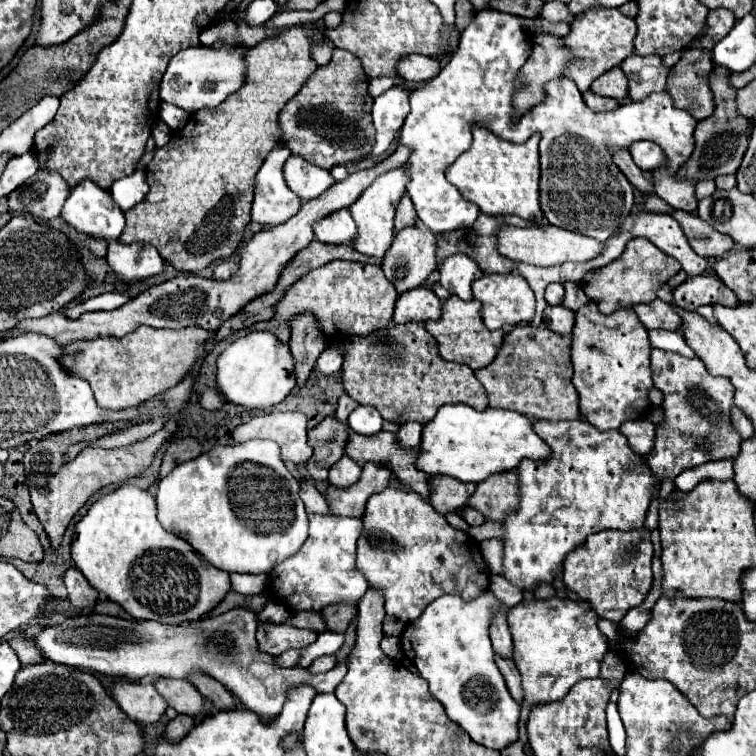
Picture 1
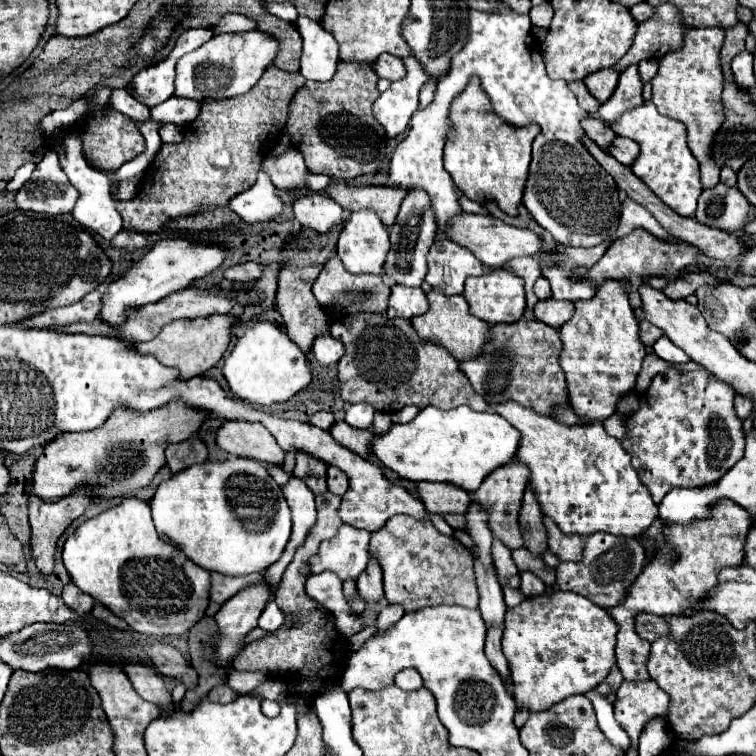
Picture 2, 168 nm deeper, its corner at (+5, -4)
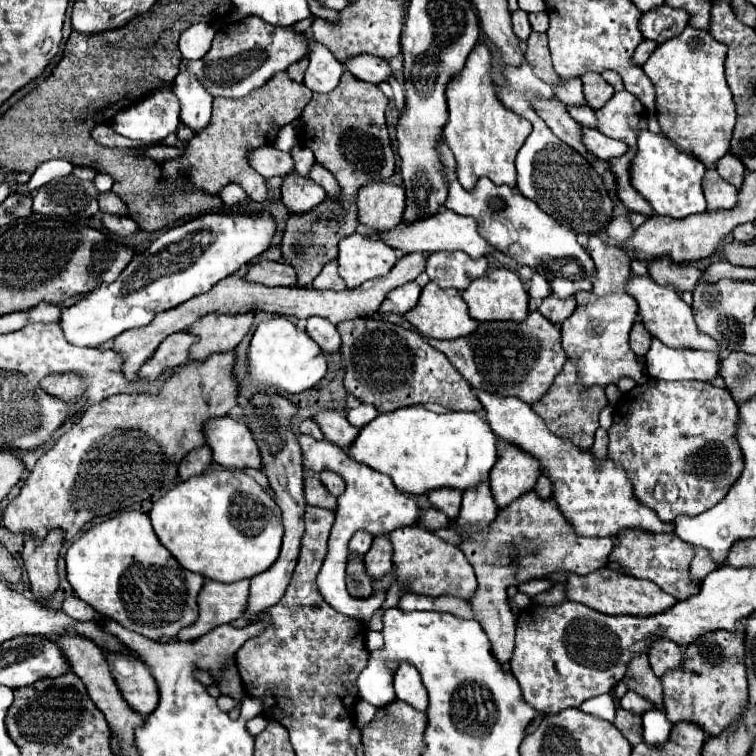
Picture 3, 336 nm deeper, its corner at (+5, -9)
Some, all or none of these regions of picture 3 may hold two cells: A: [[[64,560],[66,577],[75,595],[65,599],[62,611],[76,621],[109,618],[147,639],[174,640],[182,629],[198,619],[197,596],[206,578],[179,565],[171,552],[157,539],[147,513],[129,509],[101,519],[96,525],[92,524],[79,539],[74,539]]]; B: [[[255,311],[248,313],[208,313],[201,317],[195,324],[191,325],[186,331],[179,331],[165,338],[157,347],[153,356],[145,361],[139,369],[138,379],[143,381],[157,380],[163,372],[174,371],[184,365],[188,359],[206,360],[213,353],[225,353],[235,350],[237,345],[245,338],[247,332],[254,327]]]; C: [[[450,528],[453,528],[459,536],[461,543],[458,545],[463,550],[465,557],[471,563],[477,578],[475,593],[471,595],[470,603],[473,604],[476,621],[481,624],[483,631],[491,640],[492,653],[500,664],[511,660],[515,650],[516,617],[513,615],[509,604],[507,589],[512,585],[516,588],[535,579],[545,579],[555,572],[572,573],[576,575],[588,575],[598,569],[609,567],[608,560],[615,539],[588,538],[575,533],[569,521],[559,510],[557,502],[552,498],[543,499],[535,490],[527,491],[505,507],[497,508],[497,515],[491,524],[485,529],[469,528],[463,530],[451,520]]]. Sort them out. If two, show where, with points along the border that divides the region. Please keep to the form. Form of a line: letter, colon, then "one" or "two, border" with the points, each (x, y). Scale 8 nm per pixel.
A: two, border (75, 595), (84, 600), (99, 616)
B: two, border (186, 331), (194, 334), (197, 338), (190, 347), (188, 358)
C: one

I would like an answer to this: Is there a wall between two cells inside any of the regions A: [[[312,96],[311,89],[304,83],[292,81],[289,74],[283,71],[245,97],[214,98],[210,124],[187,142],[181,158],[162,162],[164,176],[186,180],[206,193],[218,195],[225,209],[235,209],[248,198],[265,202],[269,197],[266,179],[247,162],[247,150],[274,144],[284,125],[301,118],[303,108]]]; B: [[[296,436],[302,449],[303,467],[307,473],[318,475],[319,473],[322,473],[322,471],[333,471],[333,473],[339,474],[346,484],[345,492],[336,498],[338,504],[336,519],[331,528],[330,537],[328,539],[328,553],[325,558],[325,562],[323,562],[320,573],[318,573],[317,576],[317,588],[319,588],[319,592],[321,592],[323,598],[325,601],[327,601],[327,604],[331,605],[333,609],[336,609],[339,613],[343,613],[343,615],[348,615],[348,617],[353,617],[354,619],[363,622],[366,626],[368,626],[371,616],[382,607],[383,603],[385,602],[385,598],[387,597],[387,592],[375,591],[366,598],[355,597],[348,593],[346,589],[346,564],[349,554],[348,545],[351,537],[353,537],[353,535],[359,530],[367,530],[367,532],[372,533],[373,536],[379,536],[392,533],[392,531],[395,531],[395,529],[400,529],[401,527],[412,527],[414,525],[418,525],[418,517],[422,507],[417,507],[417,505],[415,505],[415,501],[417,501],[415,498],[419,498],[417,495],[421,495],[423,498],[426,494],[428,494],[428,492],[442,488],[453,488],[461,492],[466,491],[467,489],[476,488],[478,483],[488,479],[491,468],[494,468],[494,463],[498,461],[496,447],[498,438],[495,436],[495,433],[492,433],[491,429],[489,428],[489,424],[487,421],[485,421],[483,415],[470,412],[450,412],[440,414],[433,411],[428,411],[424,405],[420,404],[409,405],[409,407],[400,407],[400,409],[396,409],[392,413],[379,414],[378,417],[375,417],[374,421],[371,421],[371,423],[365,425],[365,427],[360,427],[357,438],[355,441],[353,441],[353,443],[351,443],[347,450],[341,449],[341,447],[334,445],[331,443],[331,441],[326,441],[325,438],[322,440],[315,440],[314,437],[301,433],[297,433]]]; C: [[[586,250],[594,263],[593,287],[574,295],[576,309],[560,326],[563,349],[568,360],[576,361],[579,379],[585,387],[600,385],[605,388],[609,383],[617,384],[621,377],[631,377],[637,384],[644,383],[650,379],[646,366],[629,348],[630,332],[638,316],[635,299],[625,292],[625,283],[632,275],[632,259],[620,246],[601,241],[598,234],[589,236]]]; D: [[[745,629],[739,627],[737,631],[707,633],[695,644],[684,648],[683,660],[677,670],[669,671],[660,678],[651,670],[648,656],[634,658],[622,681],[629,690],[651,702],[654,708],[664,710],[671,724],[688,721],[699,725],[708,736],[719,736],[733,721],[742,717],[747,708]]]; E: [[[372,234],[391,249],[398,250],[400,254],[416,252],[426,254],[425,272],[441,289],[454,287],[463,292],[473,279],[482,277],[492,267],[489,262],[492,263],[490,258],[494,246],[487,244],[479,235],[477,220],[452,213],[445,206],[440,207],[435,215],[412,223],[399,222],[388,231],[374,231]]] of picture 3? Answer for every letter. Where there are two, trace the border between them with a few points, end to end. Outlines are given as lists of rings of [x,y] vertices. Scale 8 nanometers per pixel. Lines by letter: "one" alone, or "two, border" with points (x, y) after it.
A: two, border (218, 194), (219, 190), (228, 181), (233, 181), (242, 187), (248, 197)
B: two, border (346, 450), (345, 452), (351, 458), (386, 474), (402, 492), (415, 497)
C: one
D: two, border (660, 678), (663, 694), (664, 709)
E: two, border (427, 255), (437, 250), (463, 250), (472, 258), (482, 255), (490, 257)

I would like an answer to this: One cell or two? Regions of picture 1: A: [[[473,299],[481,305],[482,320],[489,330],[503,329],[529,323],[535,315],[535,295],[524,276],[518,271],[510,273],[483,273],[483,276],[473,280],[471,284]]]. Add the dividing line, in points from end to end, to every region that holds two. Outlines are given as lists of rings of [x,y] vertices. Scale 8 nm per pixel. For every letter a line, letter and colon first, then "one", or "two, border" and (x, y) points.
A: one

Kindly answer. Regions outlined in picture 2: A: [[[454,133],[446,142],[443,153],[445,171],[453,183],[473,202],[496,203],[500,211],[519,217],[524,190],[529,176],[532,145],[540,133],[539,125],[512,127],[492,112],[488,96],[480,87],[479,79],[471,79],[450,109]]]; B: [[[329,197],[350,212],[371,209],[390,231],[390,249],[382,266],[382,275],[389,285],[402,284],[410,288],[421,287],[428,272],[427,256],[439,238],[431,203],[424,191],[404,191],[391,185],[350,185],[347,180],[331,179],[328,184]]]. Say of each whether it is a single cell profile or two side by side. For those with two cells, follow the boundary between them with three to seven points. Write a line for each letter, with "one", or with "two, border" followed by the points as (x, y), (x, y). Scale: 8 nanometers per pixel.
A: one
B: two, border (407, 192), (398, 211), (389, 229)

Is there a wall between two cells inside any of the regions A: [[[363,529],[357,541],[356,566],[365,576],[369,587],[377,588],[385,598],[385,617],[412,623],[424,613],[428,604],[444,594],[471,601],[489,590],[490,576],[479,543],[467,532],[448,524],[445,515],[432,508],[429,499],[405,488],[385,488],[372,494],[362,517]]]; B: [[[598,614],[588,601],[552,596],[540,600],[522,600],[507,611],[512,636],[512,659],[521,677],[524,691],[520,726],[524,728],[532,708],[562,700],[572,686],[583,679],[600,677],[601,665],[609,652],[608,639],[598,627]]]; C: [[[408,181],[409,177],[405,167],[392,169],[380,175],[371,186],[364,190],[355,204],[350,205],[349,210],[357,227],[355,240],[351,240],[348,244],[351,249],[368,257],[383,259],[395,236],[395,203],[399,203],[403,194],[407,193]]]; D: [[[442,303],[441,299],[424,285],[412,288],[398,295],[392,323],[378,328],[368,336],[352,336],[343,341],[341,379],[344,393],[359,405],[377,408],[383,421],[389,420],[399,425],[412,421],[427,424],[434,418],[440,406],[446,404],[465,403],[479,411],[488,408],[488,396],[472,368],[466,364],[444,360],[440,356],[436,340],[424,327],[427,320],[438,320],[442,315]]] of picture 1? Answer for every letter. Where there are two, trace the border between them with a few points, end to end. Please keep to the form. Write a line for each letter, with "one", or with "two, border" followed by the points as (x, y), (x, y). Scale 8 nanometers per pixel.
A: one
B: one
C: one
D: two, border (392, 323), (405, 323), (409, 321), (423, 323)

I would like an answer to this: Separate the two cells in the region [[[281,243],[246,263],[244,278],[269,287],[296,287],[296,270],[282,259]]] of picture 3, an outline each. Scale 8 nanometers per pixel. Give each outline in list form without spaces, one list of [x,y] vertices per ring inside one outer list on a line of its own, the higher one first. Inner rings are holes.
[[[279,242],[278,245],[274,245],[273,247],[271,246],[267,251],[264,251],[261,255],[257,255],[257,257],[254,257],[249,263],[245,264],[245,271],[250,269],[250,267],[253,267],[256,265],[258,262],[260,263],[261,261],[273,261],[275,263],[278,263],[279,261],[282,261],[283,256],[282,252],[280,250],[280,245],[282,242]]]
[[[261,261],[246,271],[245,279],[269,287],[296,287],[296,270],[284,262]]]

